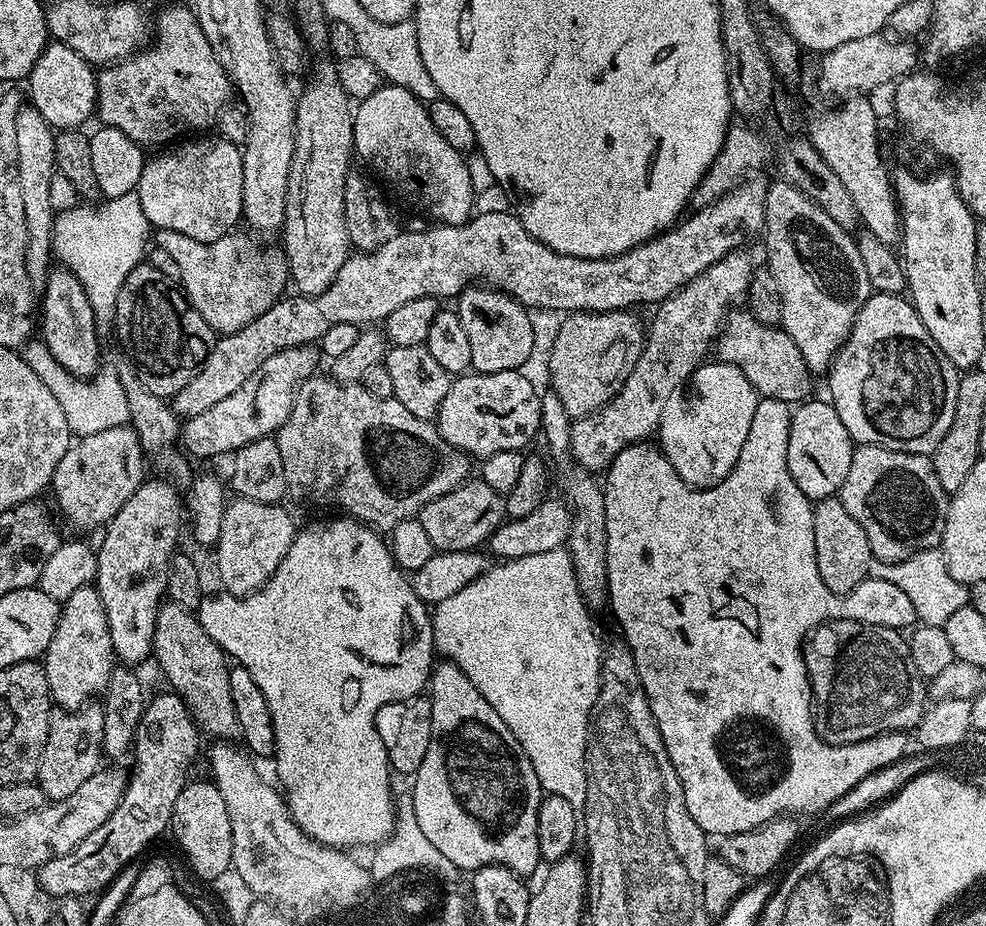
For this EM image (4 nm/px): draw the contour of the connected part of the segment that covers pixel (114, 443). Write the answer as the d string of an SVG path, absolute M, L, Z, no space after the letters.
M119 424L110 430L98 430L98 434L79 437L62 454L62 462L52 475L50 492L56 495L62 511L76 528L91 530L107 525L118 510L126 504L130 494L144 483L146 455L140 446L136 429Z

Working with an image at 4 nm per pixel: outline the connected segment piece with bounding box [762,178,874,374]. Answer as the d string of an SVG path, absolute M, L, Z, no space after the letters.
M783 178L773 179L769 183L764 203L763 236L764 252L768 255L766 267L774 274L774 282L778 282L778 294L782 294L779 327L794 338L794 346L802 350L802 358L806 358L806 366L813 374L827 373L837 352L852 332L858 310L874 291L870 278L866 278L866 266L862 266L857 241L850 235L849 229L838 226L830 214L822 211L809 196L802 194L802 190Z

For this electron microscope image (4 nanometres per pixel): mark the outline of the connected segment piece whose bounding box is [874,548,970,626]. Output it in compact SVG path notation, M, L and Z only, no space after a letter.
M940 548L919 552L902 562L877 563L874 576L878 580L894 582L898 590L904 591L906 598L910 598L910 602L916 608L916 619L920 624L942 626L950 618L950 614L955 614L959 608L967 608L970 604L969 589L952 577Z

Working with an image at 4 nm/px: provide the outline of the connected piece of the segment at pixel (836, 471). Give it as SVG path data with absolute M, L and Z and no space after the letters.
M809 398L793 411L786 462L798 490L802 490L802 494L806 494L809 500L813 502L824 500L828 496L836 496L839 493L842 482L846 478L846 470L850 470L853 447L854 441L851 434L846 430L846 426L842 426L842 418L838 418L835 406L827 399Z

